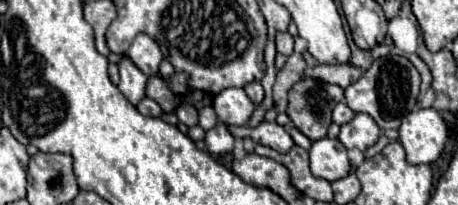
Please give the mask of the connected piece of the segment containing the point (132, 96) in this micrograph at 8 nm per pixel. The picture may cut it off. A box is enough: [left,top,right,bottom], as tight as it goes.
[118,58,148,106]

